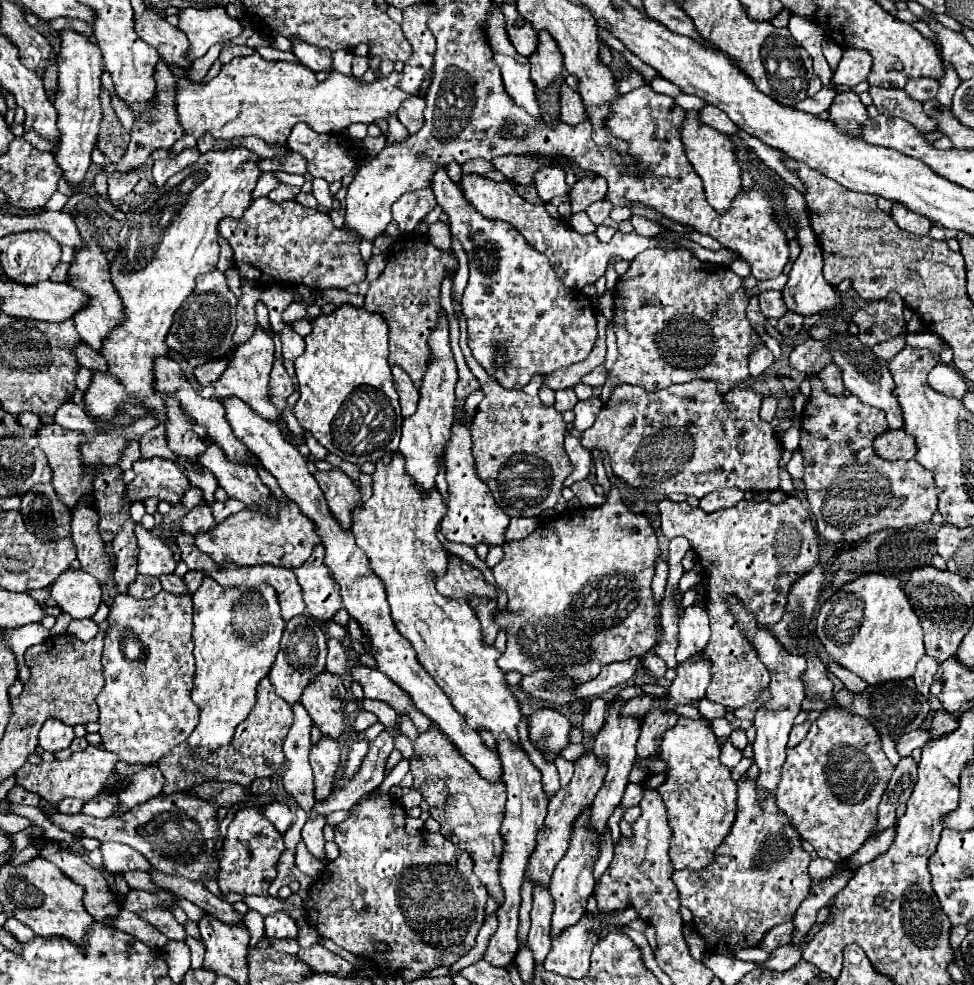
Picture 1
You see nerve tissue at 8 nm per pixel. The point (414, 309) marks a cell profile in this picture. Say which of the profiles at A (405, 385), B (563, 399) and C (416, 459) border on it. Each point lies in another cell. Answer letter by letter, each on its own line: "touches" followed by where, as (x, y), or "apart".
A: touches (407, 375)
B: apart
C: touches (429, 349)

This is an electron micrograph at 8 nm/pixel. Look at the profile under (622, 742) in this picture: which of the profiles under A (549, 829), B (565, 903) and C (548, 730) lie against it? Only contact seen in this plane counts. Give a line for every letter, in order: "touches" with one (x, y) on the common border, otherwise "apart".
A: touches (603, 776)
B: touches (590, 825)
C: apart

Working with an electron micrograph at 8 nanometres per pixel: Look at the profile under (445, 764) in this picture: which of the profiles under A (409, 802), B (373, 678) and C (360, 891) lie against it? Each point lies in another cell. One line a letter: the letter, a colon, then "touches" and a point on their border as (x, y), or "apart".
A: touches (418, 791)
B: touches (428, 729)
C: touches (471, 859)

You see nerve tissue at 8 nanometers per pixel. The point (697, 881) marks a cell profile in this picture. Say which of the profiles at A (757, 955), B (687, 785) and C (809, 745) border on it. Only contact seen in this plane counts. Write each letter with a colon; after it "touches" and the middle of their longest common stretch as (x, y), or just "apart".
A: touches (744, 948)
B: touches (723, 838)
C: touches (787, 819)

